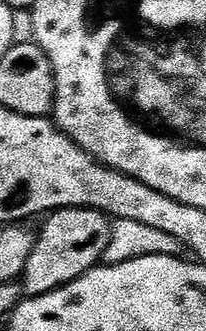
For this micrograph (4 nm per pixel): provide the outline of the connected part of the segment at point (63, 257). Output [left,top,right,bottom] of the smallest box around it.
[20,209,111,298]

